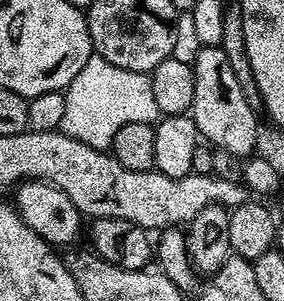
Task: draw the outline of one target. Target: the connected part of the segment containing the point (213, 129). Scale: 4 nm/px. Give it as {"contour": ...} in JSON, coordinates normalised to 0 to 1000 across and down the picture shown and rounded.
{"contour":[[[715,156],[697,166],[704,176],[680,199],[687,236],[687,272],[680,276],[680,342],[665,365],[665,382],[683,395],[687,419],[701,425],[704,458],[718,472],[739,475],[754,492],[789,492],[831,528],[866,528],[901,505],[898,478],[912,468],[912,402],[905,375],[891,355],[877,355],[863,312],[849,302],[849,279],[835,276],[835,259],[820,243],[820,226],[806,216],[792,169],[775,156]]]}

